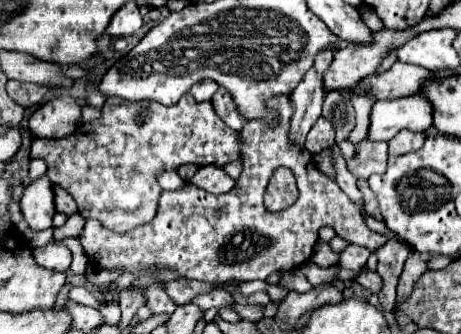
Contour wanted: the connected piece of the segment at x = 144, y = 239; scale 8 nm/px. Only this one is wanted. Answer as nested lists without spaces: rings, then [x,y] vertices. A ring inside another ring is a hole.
[[[278,97],[268,101],[266,105],[270,111],[278,113],[278,121],[274,127],[270,127],[264,121],[246,121],[246,125],[240,131],[240,139],[242,139],[242,163],[244,163],[244,171],[240,175],[240,179],[236,181],[236,189],[232,189],[226,195],[212,195],[206,193],[204,189],[194,187],[192,183],[182,185],[176,191],[162,191],[160,195],[160,203],[158,203],[158,213],[156,217],[126,233],[126,235],[118,235],[112,233],[108,229],[104,229],[98,221],[88,219],[82,235],[80,235],[80,243],[84,247],[84,253],[90,257],[90,263],[98,269],[120,269],[122,273],[136,273],[138,277],[132,281],[132,289],[136,289],[138,293],[142,293],[146,297],[146,307],[152,311],[152,315],[170,315],[176,309],[176,303],[168,297],[166,289],[164,289],[164,281],[156,279],[154,275],[150,275],[150,269],[168,269],[174,271],[178,277],[184,279],[202,279],[208,283],[226,283],[230,279],[238,279],[238,281],[254,281],[254,279],[266,279],[270,273],[284,273],[290,269],[300,267],[302,263],[306,263],[312,255],[312,247],[316,243],[318,237],[318,229],[320,227],[332,227],[336,234],[344,238],[348,243],[356,243],[356,245],[364,245],[370,251],[374,251],[376,247],[386,243],[386,237],[370,231],[358,211],[358,207],[348,199],[348,195],[336,185],[334,179],[326,177],[312,161],[312,153],[308,153],[304,147],[292,145],[288,141],[288,121],[292,115],[292,105],[288,97]],[[280,165],[292,169],[296,183],[298,183],[298,191],[300,197],[292,207],[286,207],[282,211],[268,211],[264,209],[262,203],[262,195],[264,189],[268,185],[268,179],[272,177],[274,169],[278,169]]]

